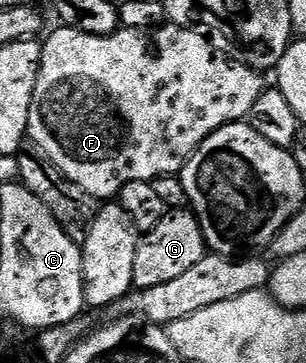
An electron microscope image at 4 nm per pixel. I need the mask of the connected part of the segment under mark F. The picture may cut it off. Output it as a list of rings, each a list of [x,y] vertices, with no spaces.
[[[165,24],[151,32],[121,28],[115,34],[106,36],[94,36],[66,25],[61,25],[59,29],[52,35],[49,33],[43,39],[40,48],[40,71],[34,88],[34,100],[30,104],[28,138],[31,145],[42,148],[42,152],[46,152],[46,156],[50,160],[54,160],[54,164],[58,164],[58,168],[63,174],[70,180],[74,180],[74,184],[78,184],[78,188],[85,190],[94,200],[115,199],[119,195],[120,189],[126,184],[152,183],[154,179],[165,178],[167,174],[179,175],[189,158],[192,157],[192,153],[215,130],[227,126],[229,122],[245,121],[251,115],[254,104],[266,88],[266,82],[260,79],[263,78],[261,71],[253,68],[247,61],[244,61],[245,63],[235,62],[234,59],[227,58],[218,47],[212,46],[211,40],[207,38],[207,36],[209,37],[207,33],[196,28]]]

